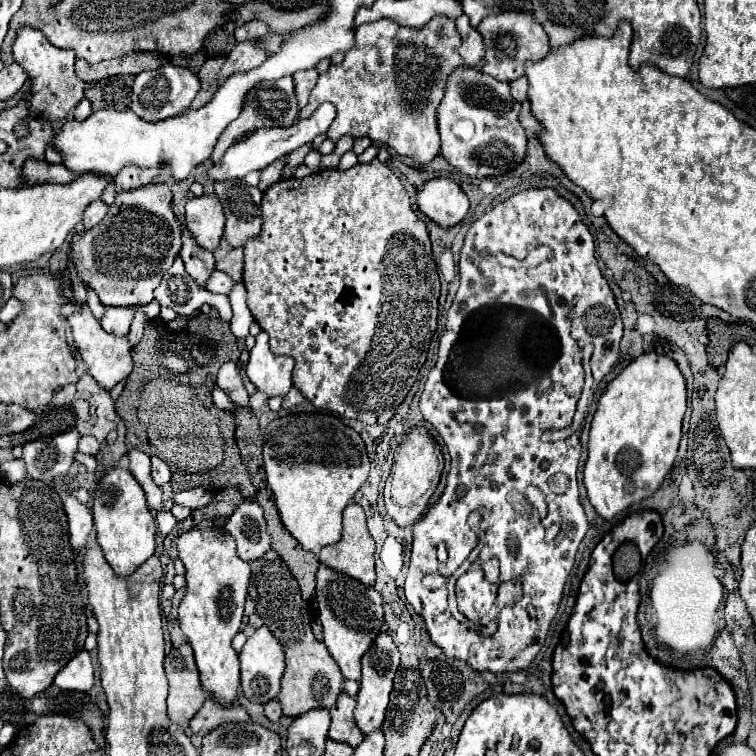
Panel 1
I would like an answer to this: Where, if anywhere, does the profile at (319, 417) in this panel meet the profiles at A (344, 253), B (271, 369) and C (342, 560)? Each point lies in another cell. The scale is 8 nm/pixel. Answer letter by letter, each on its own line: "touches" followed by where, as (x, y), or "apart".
A: touches (331, 411)
B: apart
C: touches (341, 529)

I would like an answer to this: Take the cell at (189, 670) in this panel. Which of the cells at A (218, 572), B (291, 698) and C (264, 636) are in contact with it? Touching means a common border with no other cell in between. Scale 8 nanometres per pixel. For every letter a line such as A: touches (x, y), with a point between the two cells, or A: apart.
A: touches (198, 670)
B: apart
C: apart

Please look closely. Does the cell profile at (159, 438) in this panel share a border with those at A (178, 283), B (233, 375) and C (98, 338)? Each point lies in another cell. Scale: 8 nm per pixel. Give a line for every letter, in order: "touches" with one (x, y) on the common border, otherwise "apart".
A: touches (219, 315)
B: touches (220, 367)
C: touches (133, 363)

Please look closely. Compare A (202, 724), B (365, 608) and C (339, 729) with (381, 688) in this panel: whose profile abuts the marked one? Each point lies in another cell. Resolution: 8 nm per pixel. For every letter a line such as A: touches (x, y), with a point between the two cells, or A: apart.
A: apart
B: touches (367, 652)
C: touches (354, 718)

